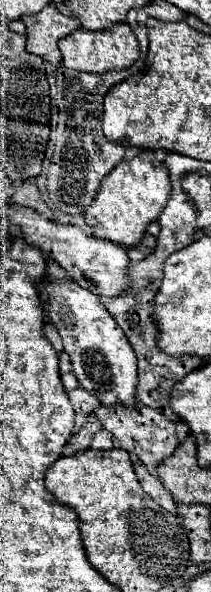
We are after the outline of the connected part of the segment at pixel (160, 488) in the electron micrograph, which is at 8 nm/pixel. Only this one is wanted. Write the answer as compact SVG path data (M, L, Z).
M137 464L137 466L135 466L135 472L137 472L137 476L139 476L139 484L143 486L145 494L149 494L149 496L151 496L159 506L163 506L169 514L179 516L179 512L177 512L177 502L173 500L171 492L161 484L161 480L155 478L155 476L151 476L143 464Z

